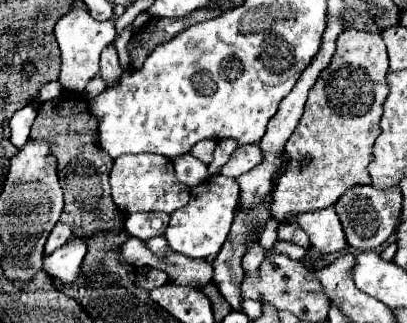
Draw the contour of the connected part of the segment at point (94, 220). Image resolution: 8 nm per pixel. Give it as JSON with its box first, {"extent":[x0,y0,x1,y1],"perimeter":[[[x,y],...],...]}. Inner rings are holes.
{"extent":[31,89,121,237],"perimeter":[[[63,89],[53,101],[45,101],[39,107],[37,119],[31,127],[31,139],[45,139],[51,145],[53,155],[59,161],[59,179],[65,191],[65,209],[61,213],[61,223],[69,223],[77,237],[89,237],[97,233],[97,227],[107,227],[107,231],[121,231],[119,211],[111,199],[109,171],[113,159],[99,149],[93,139],[97,133],[97,121],[91,115],[89,99],[85,93],[77,95]],[[115,221],[115,227],[113,227]]]}

